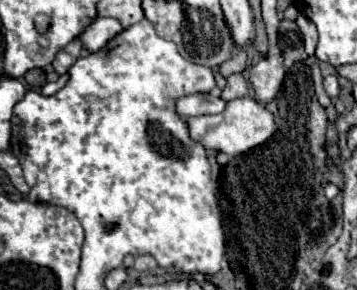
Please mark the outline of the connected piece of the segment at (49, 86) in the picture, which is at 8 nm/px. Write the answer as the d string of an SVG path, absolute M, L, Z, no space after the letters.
M64 74L60 76L56 82L47 82L46 85L42 87L41 93L44 96L51 96L52 94L55 94L58 90L66 85L68 78L68 74Z

